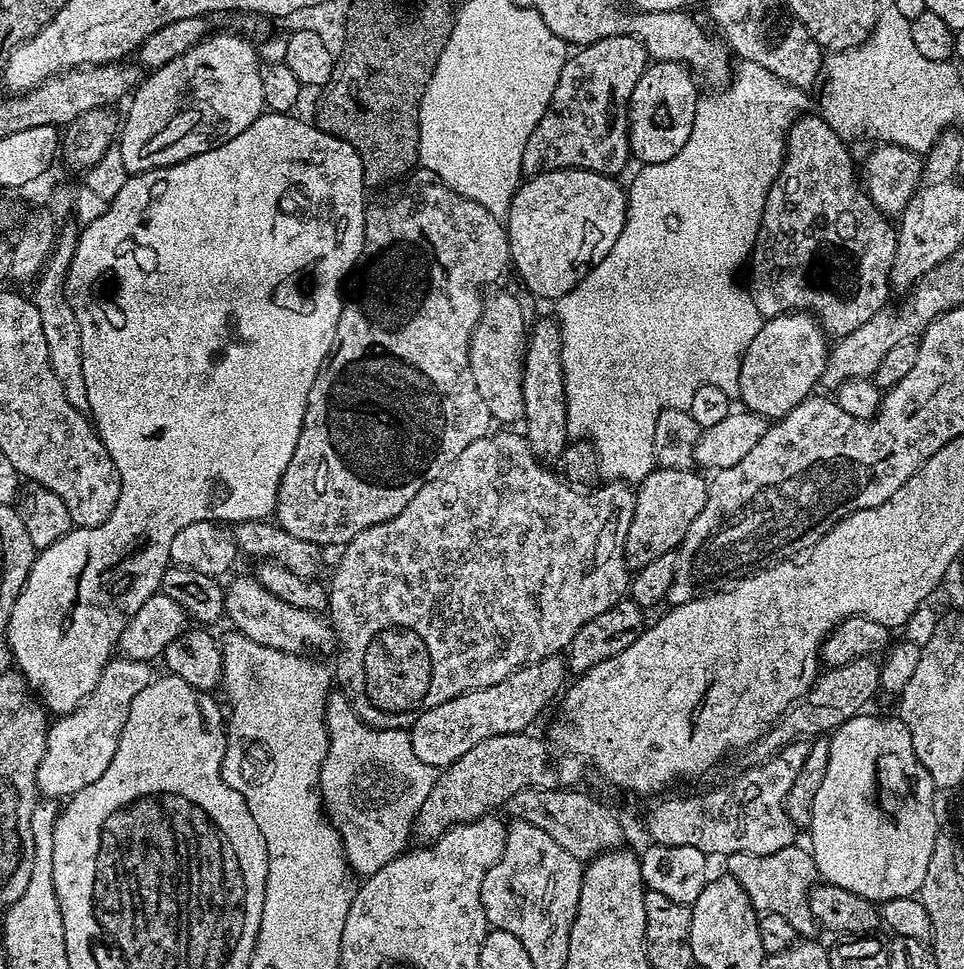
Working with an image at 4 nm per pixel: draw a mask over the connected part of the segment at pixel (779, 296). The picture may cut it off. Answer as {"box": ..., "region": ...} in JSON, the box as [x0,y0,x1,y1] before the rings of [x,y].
{"box":[746,114,897,338],"region":[[[804,114],[793,120],[791,128],[788,129],[784,161],[780,167],[778,178],[772,183],[768,191],[768,197],[764,203],[764,213],[760,219],[760,229],[756,235],[756,245],[752,247],[750,257],[752,273],[748,276],[746,287],[748,293],[752,295],[754,306],[758,306],[761,316],[767,318],[781,316],[783,312],[806,312],[809,316],[815,316],[819,320],[820,327],[829,337],[839,338],[850,334],[850,330],[858,330],[858,326],[862,326],[862,322],[870,322],[870,318],[874,318],[874,314],[880,312],[889,303],[890,287],[888,280],[894,261],[897,229],[889,217],[885,216],[883,212],[879,212],[872,205],[872,199],[868,197],[861,181],[858,179],[858,164],[857,161],[856,164],[852,161],[852,156],[848,153],[849,145],[846,141],[837,135],[829,124],[825,123],[821,115],[808,115]]]}

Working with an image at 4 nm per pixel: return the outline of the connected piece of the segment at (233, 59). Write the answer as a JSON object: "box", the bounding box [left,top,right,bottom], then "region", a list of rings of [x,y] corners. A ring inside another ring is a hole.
{"box":[118,32,265,174],"region":[[[220,32],[217,36],[205,35],[204,39],[197,40],[192,47],[166,62],[166,66],[151,69],[143,77],[144,101],[136,112],[137,118],[144,120],[144,140],[121,139],[118,144],[126,170],[135,174],[165,168],[217,148],[219,144],[242,134],[242,130],[246,130],[246,126],[250,126],[250,122],[257,120],[265,111],[261,67],[262,61],[255,43],[251,44],[246,37],[235,36],[232,32]]]}

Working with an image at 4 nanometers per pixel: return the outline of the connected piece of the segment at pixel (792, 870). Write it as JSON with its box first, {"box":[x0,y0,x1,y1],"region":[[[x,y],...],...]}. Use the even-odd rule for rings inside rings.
{"box":[726,846,818,938],"region":[[[796,846],[783,848],[774,850],[774,854],[736,852],[727,857],[726,872],[736,879],[742,890],[746,890],[746,898],[750,898],[757,913],[779,914],[781,918],[786,918],[786,922],[790,922],[790,926],[794,926],[801,937],[812,938],[817,935],[818,925],[810,910],[808,896],[818,883],[818,873],[811,855],[804,853],[803,856],[798,849]]]}

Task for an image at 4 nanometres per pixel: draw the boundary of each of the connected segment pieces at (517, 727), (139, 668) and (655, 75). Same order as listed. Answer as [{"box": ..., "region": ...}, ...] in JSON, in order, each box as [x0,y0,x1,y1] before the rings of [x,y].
[{"box":[410,655,566,770],"region":[[[563,655],[547,656],[538,662],[524,664],[514,670],[502,682],[494,686],[475,688],[472,692],[463,692],[461,696],[450,698],[438,706],[428,708],[417,715],[410,726],[410,735],[414,754],[422,758],[430,767],[443,770],[449,768],[470,746],[498,734],[514,734],[531,729],[536,715],[561,695],[565,687],[566,660]]]},{"box":[36,654,154,798],"region":[[[120,654],[108,661],[98,686],[73,712],[57,715],[48,726],[46,754],[36,775],[36,791],[41,797],[64,796],[70,798],[86,786],[98,782],[110,766],[120,745],[120,735],[126,726],[130,706],[154,679],[153,665],[147,660],[132,660]]]},{"box":[628,60,697,165],"region":[[[657,60],[645,68],[628,103],[628,147],[641,165],[670,162],[670,158],[686,146],[686,138],[690,138],[694,126],[696,88],[697,81],[685,64]]]}]

